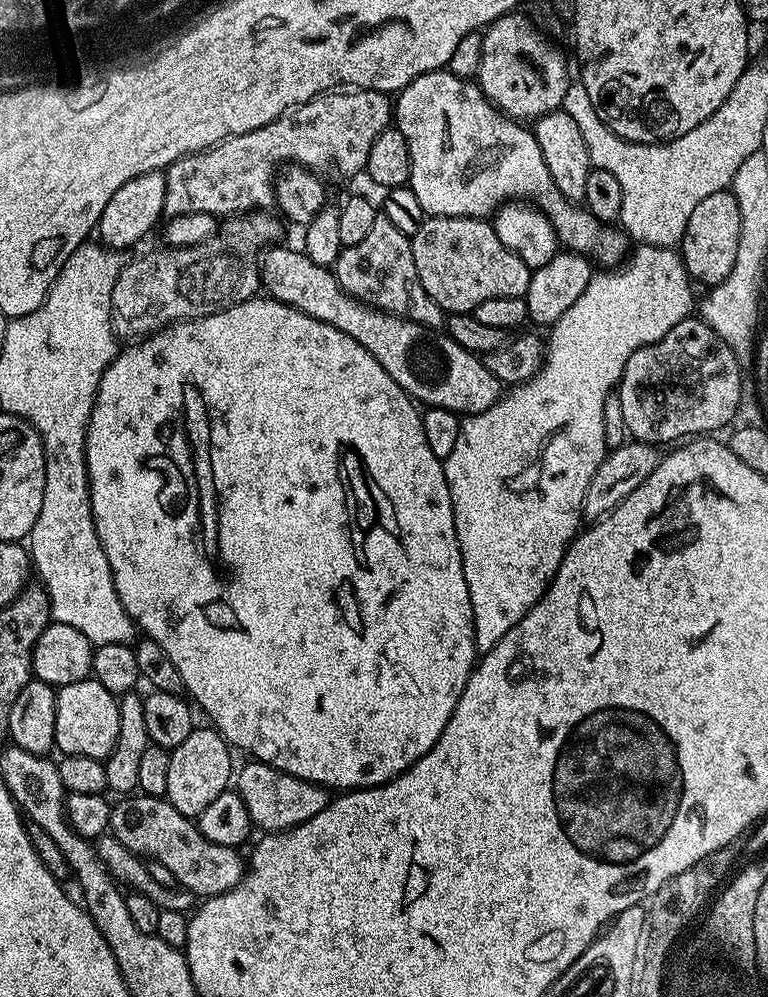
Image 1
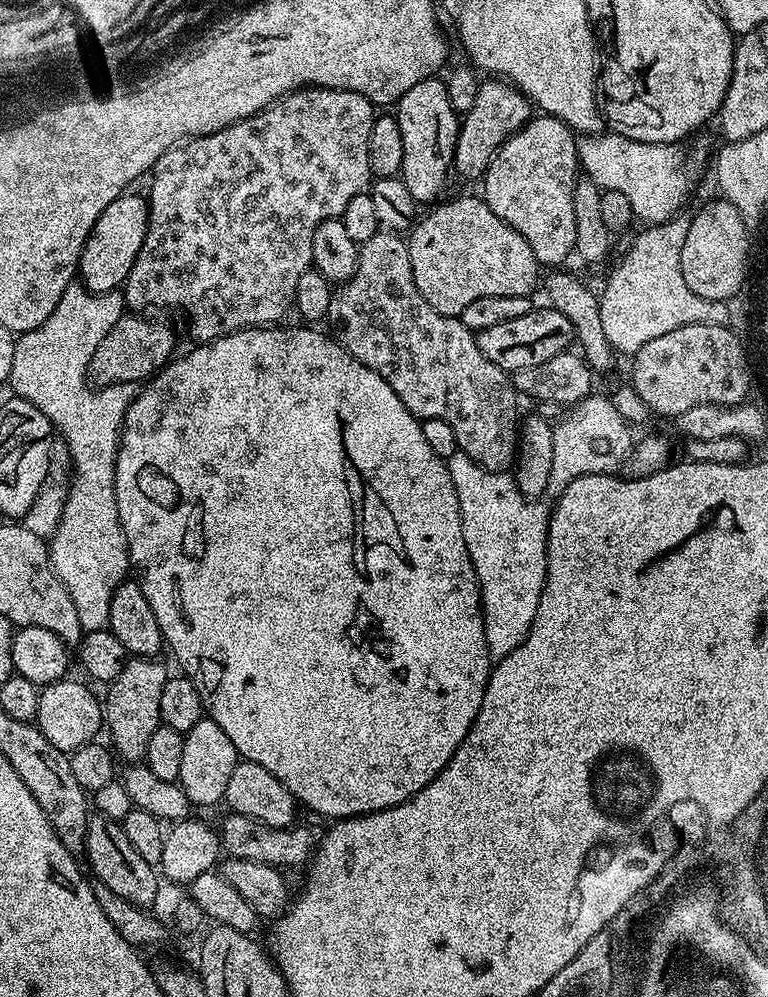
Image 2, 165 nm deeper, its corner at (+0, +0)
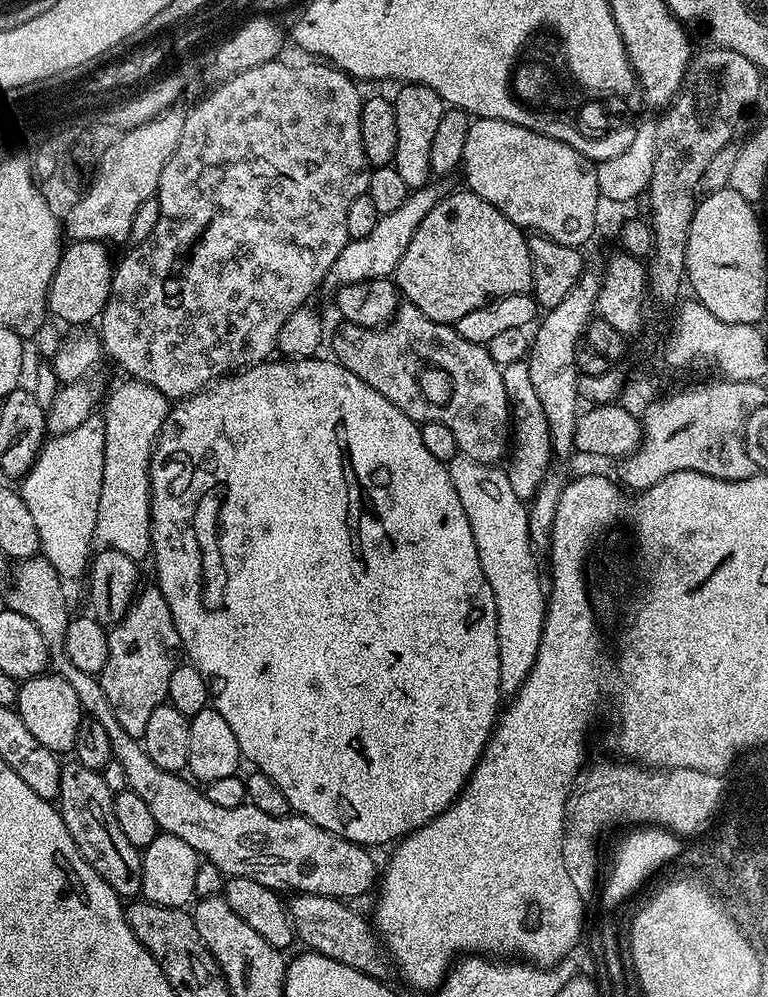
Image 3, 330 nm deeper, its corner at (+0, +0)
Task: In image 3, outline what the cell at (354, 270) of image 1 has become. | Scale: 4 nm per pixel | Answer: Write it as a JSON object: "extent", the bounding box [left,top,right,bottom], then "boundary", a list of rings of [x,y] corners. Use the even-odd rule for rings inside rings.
{"extent":[330,302,510,465],"boundary":[[[404,302],[397,307],[396,312],[392,315],[391,320],[382,328],[363,328],[357,324],[349,324],[347,322],[339,325],[341,328],[337,330],[336,337],[331,337],[330,348],[332,344],[331,355],[342,366],[346,366],[346,370],[350,370],[354,374],[358,374],[358,378],[362,378],[362,382],[366,382],[370,386],[374,386],[374,390],[378,390],[378,394],[382,394],[382,398],[386,398],[390,402],[394,402],[394,406],[398,406],[398,410],[402,410],[402,414],[406,414],[411,420],[417,424],[425,424],[426,422],[442,422],[442,426],[454,430],[454,442],[458,442],[460,447],[459,455],[469,456],[474,462],[479,464],[499,465],[505,459],[506,453],[510,448],[510,417],[509,405],[506,394],[506,387],[503,385],[503,374],[501,365],[496,365],[494,357],[488,353],[489,349],[483,344],[475,344],[474,342],[466,342],[466,338],[462,338],[462,334],[458,334],[455,327],[451,324],[439,324],[430,318],[426,318],[426,314],[422,314],[422,310],[418,310],[418,306]]]}

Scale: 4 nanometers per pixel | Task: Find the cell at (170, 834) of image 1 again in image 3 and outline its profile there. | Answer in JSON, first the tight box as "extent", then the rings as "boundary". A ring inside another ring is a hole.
{"extent":[287,892,394,981],"boundary":[[[305,892],[293,895],[291,899],[287,901],[288,906],[288,917],[292,920],[292,930],[297,941],[300,940],[304,943],[303,947],[305,949],[317,952],[318,954],[322,954],[326,958],[334,958],[334,962],[342,962],[346,966],[354,966],[354,970],[358,970],[359,972],[364,972],[368,976],[374,977],[376,980],[387,981],[389,979],[388,975],[393,975],[394,968],[393,965],[390,963],[389,957],[386,955],[386,949],[373,925],[370,923],[369,917],[368,920],[364,916],[359,916],[358,913],[355,912],[354,909],[351,907],[353,906],[351,903],[336,900],[332,896],[319,896],[318,894],[306,894]]]}

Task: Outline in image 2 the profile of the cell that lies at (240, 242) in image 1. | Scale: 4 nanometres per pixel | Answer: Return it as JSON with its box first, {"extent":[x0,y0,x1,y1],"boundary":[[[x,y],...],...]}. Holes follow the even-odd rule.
{"extent":[89,314,174,385],"boundary":[[[136,314],[120,316],[110,333],[99,343],[89,368],[89,377],[95,385],[147,381],[173,357],[174,334],[171,328],[158,322],[146,322],[144,318]]]}

